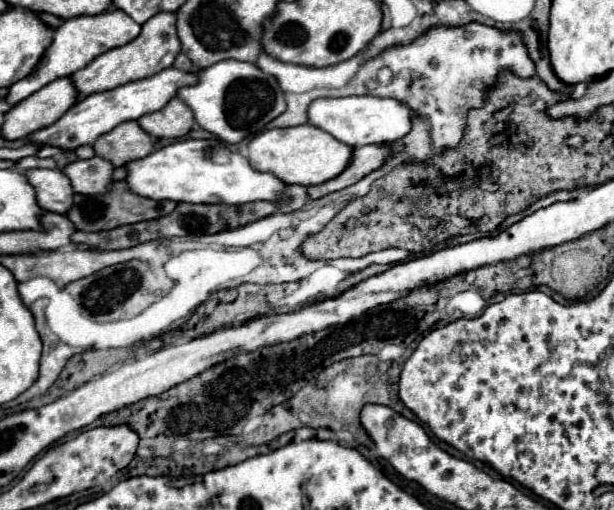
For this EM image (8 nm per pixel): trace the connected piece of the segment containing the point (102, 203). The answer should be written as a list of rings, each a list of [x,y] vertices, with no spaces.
[[[116,181],[112,183],[110,191],[104,195],[74,195],[74,205],[66,213],[66,217],[80,231],[110,231],[122,225],[132,225],[132,223],[170,215],[174,209],[176,209],[176,201],[154,201],[148,197],[138,197],[136,193],[130,193],[130,187],[126,185],[126,181]]]

